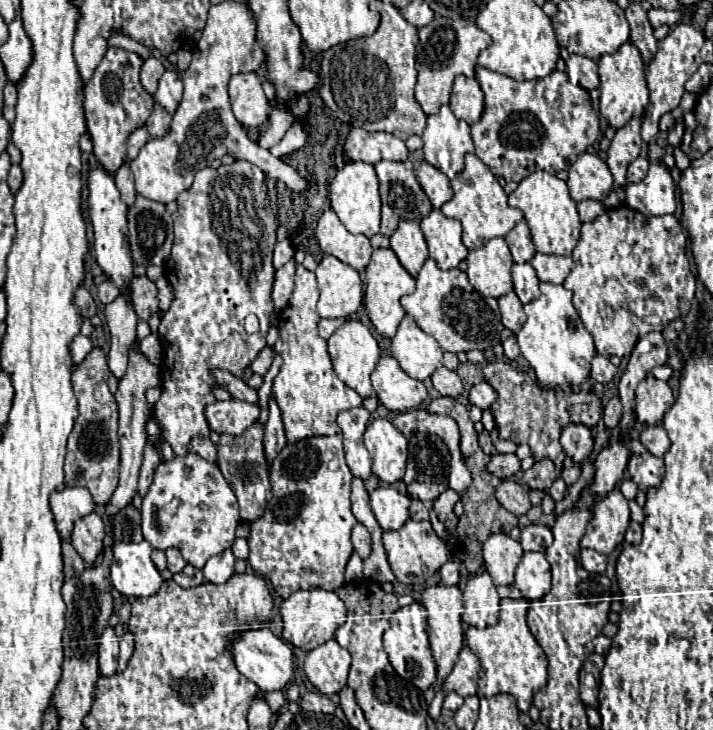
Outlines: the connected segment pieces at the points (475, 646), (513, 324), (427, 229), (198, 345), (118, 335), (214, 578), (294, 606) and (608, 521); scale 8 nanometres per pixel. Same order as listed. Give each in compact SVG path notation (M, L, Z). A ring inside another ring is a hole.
M500 599L500 615L498 623L486 629L468 627L466 643L472 653L480 659L480 673L478 673L478 691L482 697L492 697L496 693L510 693L516 697L516 705L520 711L528 711L532 697L546 685L546 667L548 659L530 633L526 625L526 599Z
M514 291L502 295L498 299L498 305L500 305L500 313L502 313L502 323L506 329L510 329L512 333L518 333L522 323L526 321L526 315L522 311L522 303L520 299L516 297Z
M432 209L420 223L426 237L430 257L440 269L454 269L466 259L468 249L462 243L462 225L456 219L442 215L440 209Z
M238 161L222 165L220 169L202 169L194 177L190 189L178 195L178 209L174 213L174 245L170 259L164 265L164 275L174 287L174 301L160 323L160 337L164 341L162 361L162 397L154 405L154 417L162 429L162 437L172 445L176 455L188 455L188 443L192 437L208 437L210 429L204 419L204 407L214 403L212 385L214 379L206 375L206 367L194 367L194 363L238 363L230 367L232 375L242 377L244 369L266 347L268 317L272 313L272 251L276 243L276 211L266 211L268 195L264 173L252 163ZM248 315L256 315L260 327L256 333L246 333L244 323Z
M122 291L110 305L106 305L104 313L106 313L108 329L110 329L108 367L110 367L112 375L116 375L120 379L128 365L128 351L136 343L138 317L134 313L130 293Z
M230 549L222 551L216 557L210 557L204 565L204 579L208 583L226 583L234 575L234 555Z
M310 589L310 591L296 591L286 601L282 601L280 615L284 623L282 637L302 651L312 651L314 647L334 637L334 631L346 621L346 607L332 591Z
M584 489L578 495L576 503L580 509L592 511L592 519L586 527L584 537L580 539L580 547L590 547L604 555L612 553L614 547L624 541L624 533L630 521L626 497L618 489L612 489L602 497L596 497Z

